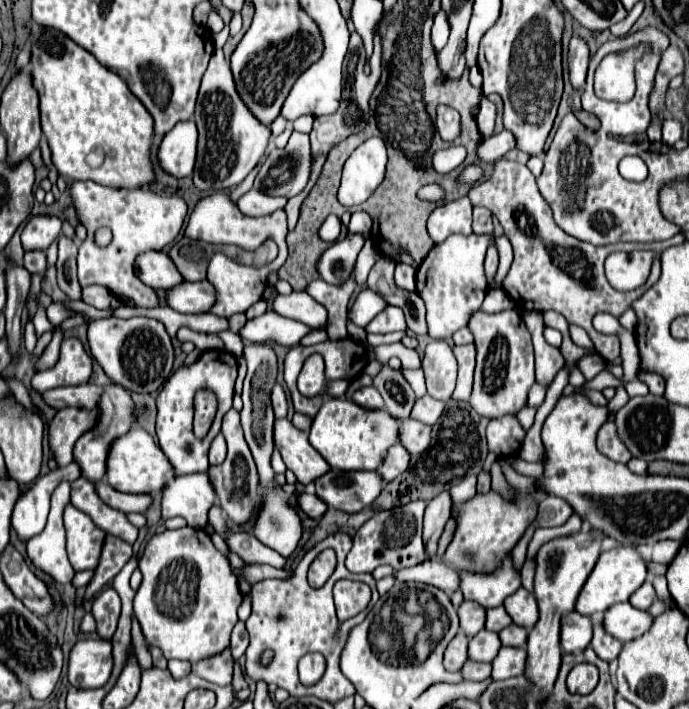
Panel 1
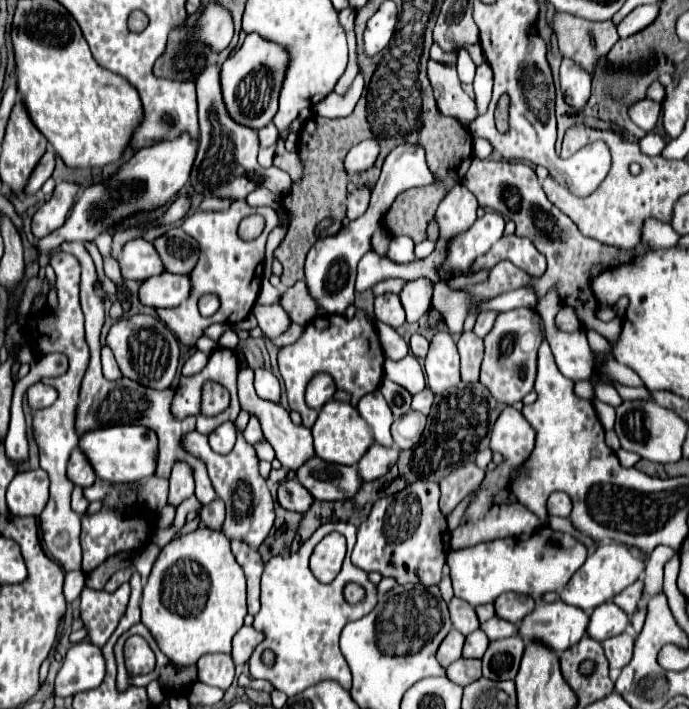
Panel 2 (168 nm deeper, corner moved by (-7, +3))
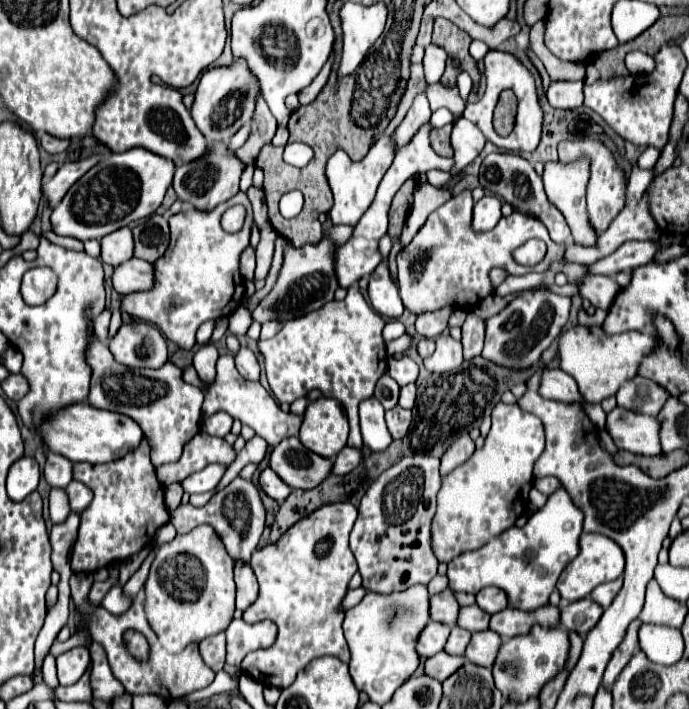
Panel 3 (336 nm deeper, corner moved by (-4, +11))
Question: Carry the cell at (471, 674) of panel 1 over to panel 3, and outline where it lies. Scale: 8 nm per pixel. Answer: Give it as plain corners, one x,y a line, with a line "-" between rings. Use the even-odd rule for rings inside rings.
439,652
425,660
425,674
431,674
433,678
443,682
447,680
447,676
455,674
465,662
465,656
451,656
447,652

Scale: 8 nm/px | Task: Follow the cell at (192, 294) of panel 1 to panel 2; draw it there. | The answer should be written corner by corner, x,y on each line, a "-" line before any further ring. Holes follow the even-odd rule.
162,272
158,276
150,276
140,284
138,300
144,306
152,308
172,308
182,304
190,292
190,278

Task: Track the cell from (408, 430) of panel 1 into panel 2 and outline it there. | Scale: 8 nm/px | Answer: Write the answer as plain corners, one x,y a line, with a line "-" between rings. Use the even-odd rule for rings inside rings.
410,410
404,416
400,416
398,420
394,420
392,424
392,438
394,438
394,446
400,450
412,448
420,436
422,430
426,428
426,416

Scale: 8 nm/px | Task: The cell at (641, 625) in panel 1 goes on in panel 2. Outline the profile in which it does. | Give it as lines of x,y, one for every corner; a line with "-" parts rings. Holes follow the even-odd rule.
600,604
598,608
594,608
594,612
590,614
590,622
586,628
586,634
590,638
594,638
596,642
604,642
610,636
622,634
624,628
628,626
630,618
626,612
622,612
616,604

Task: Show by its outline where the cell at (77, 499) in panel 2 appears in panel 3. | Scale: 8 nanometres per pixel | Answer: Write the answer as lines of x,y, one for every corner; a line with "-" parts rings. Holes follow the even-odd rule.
51,488
51,496
49,496
49,514
53,524
59,524
67,518
71,506
67,502
67,492
63,488

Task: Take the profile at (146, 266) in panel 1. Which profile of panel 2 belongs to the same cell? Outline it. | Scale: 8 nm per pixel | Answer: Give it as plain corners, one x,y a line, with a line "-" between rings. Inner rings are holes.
144,238
128,240
122,246
118,264
120,264
122,278
138,280
138,282
164,270
162,262
158,260
158,254
154,252
154,246
150,242
146,242

